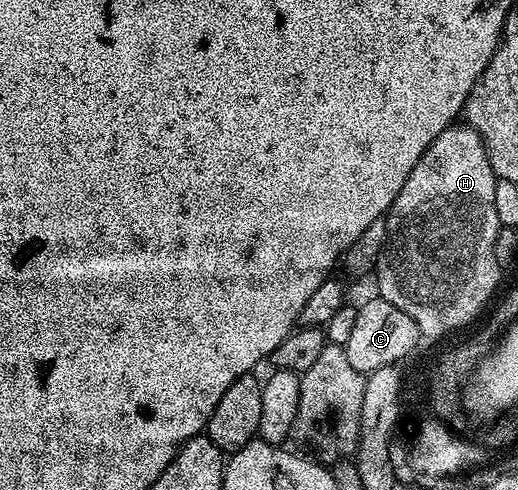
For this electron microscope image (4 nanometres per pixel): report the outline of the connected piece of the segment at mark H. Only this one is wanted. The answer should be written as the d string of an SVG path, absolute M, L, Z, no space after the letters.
M455 122L451 127L441 130L437 138L433 138L425 154L421 154L417 166L413 166L409 178L405 178L401 194L397 194L391 203L385 217L387 241L383 244L379 261L375 263L373 277L379 283L378 295L393 302L397 310L405 310L405 314L417 322L424 337L443 336L458 328L466 329L474 325L484 309L492 303L491 295L499 284L501 272L495 253L501 227L497 206L493 206L496 179L481 138L466 123Z

